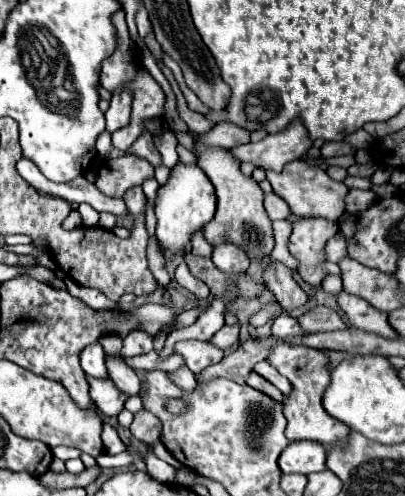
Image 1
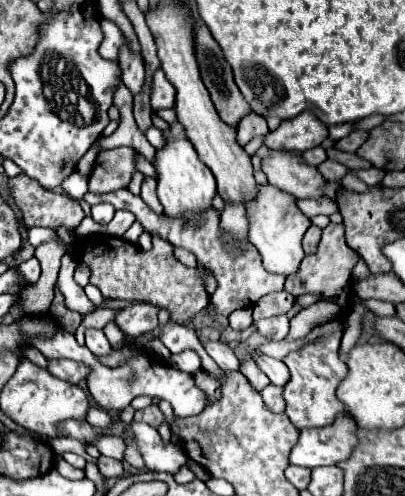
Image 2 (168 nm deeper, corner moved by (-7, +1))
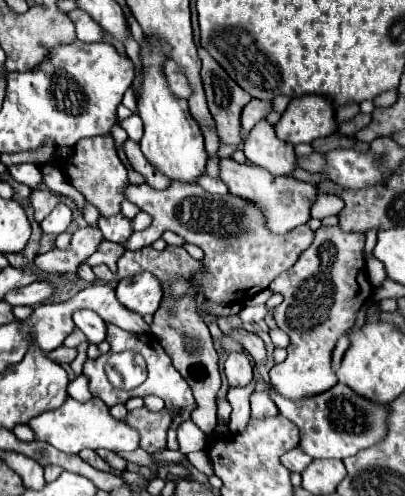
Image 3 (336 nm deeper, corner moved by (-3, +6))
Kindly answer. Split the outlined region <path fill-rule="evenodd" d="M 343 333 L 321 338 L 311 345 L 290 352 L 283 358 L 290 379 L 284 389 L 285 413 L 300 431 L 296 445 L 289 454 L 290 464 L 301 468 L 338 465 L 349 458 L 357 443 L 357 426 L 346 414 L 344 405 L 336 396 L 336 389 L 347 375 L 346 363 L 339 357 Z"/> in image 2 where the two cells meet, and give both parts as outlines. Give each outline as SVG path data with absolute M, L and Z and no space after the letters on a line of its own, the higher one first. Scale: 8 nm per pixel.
M334 333L331 337L321 338L311 345L290 352L283 358L290 371L289 382L283 387L285 413L299 431L332 426L339 414L345 411L336 396L338 384L347 375L346 363L339 357L342 336L343 333Z
M346 411L339 414L332 426L300 431L298 442L289 454L290 464L309 469L338 465L355 448L356 431L357 426Z

